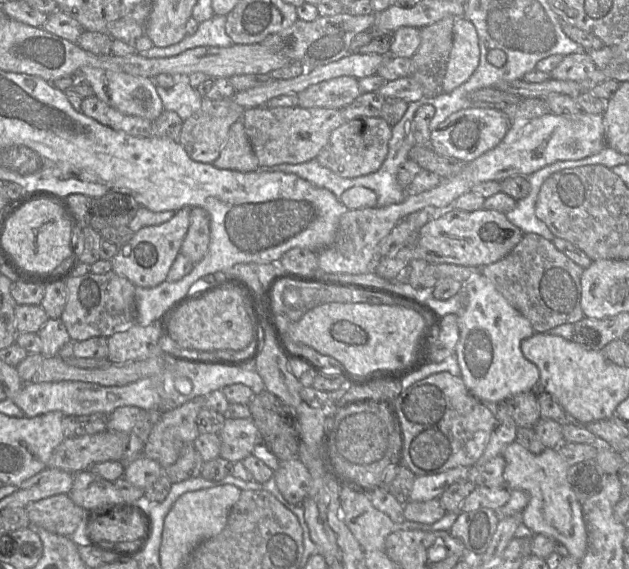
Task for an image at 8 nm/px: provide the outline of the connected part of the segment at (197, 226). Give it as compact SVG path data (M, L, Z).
M192 207L190 212L190 226L180 252L194 264L197 264L208 252L210 240L209 213L202 207Z

